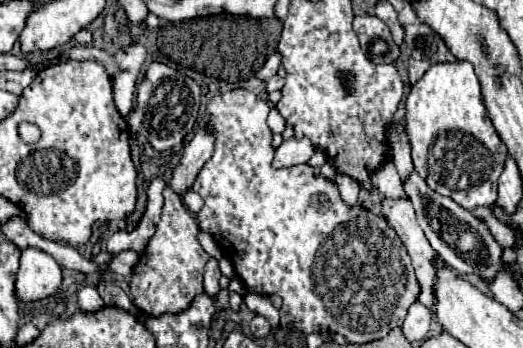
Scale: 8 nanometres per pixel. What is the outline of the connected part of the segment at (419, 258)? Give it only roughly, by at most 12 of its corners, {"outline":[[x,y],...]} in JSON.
{"outline":[[383,198],[383,216],[407,248],[419,302],[433,308],[437,252],[407,198]]}

